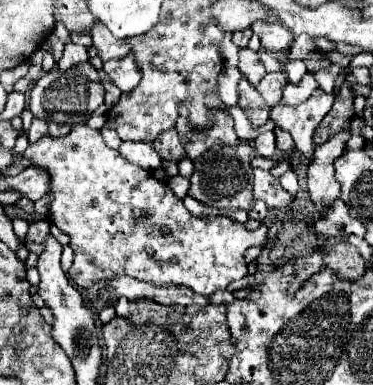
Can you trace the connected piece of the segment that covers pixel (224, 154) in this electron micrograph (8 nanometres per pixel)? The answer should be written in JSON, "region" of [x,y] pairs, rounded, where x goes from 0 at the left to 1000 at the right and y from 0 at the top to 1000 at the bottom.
{"region":[[[643,369],[638,379],[574,379],[574,390],[552,390],[531,421],[520,421],[520,452],[509,457],[509,494],[504,509],[520,519],[579,535],[606,545],[611,530],[627,530],[627,540],[643,545],[676,545],[681,514],[676,514],[676,410],[686,410],[692,395],[665,374]]]}

